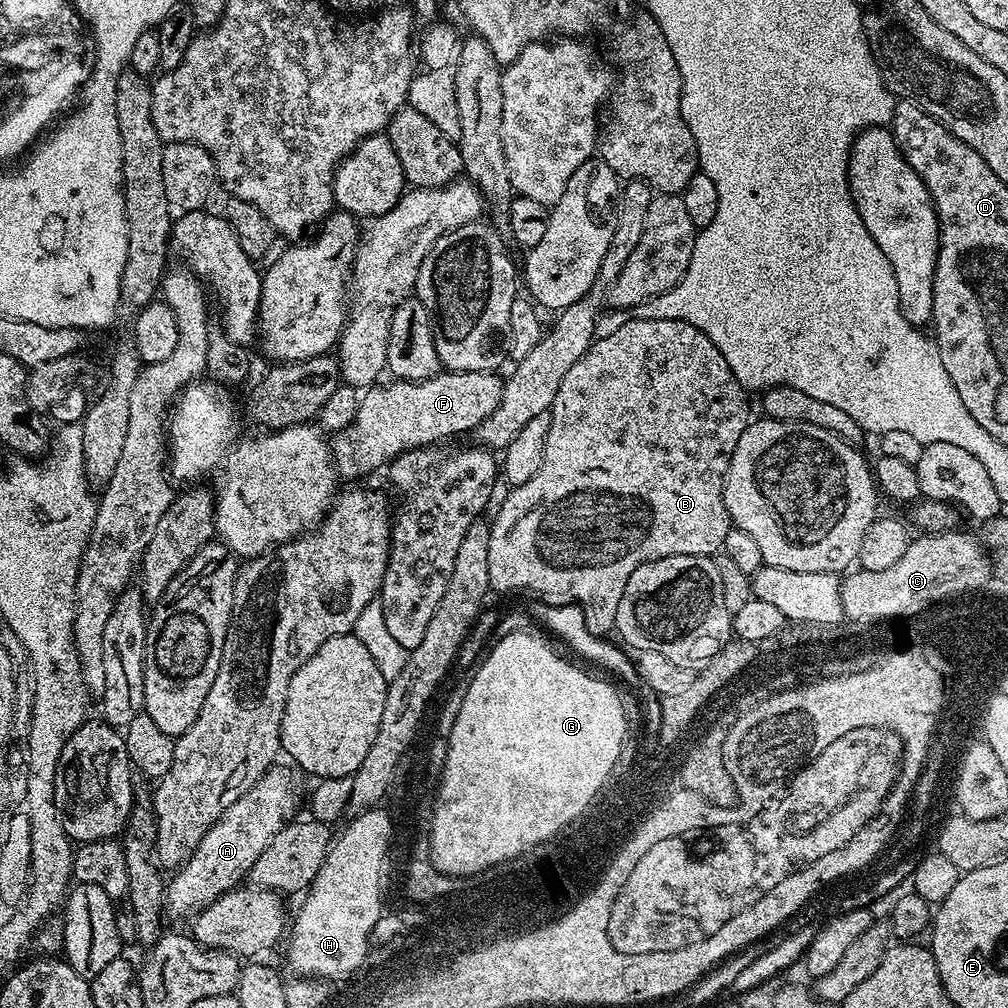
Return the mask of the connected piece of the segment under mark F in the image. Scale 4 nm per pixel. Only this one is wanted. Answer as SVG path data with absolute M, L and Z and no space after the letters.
M466 370L437 371L425 380L398 380L373 386L359 397L357 414L348 428L335 433L331 441L332 459L341 477L356 480L392 463L401 452L436 446L447 436L471 433L502 402L504 380L496 372Z

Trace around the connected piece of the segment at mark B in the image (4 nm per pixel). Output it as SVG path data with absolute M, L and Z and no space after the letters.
M630 318L626 326L618 326L610 338L593 339L592 345L582 354L566 378L562 378L562 386L558 386L558 394L554 394L554 402L550 409L550 434L546 434L546 454L542 454L542 466L538 466L538 474L530 478L522 486L512 488L509 496L500 504L496 512L496 521L491 521L489 530L489 582L491 591L520 592L529 588L533 597L550 604L575 604L585 614L586 626L590 633L598 637L607 637L616 626L618 618L618 602L622 602L622 590L626 590L626 582L630 582L630 574L638 570L647 560L670 558L671 556L711 556L715 557L726 542L726 534L730 527L726 502L724 501L724 480L728 476L730 458L734 454L734 446L738 446L738 438L748 428L748 400L744 385L738 383L726 358L694 326L681 320L637 320Z

